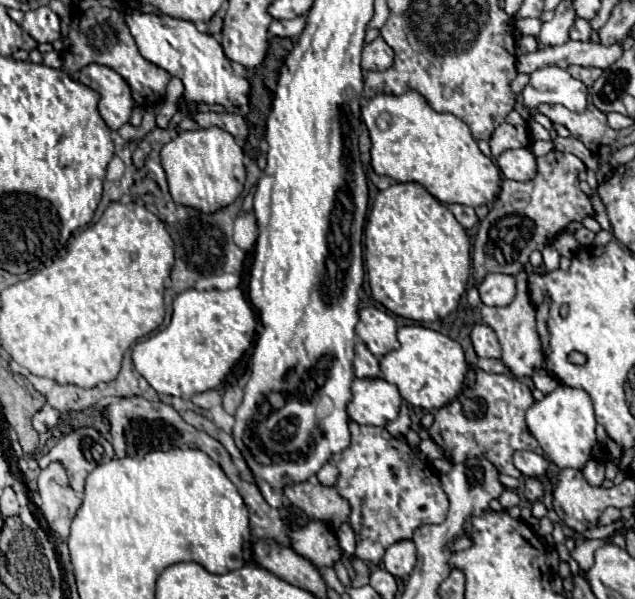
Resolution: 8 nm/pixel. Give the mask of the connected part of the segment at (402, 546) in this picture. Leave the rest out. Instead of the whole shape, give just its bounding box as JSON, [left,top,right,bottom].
[384,540,416,578]

